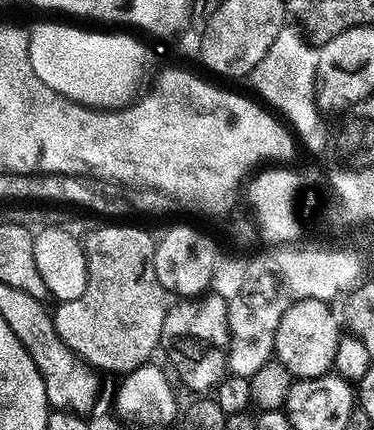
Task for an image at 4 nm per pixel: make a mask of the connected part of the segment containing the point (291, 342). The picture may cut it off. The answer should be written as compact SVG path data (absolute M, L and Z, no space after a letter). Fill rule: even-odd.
M324 299L300 300L295 302L283 314L279 330L275 334L273 350L275 359L298 380L310 380L316 376L326 375L335 362L335 350L343 335L339 327L339 316L324 304ZM337 324L338 328L337 329Z

